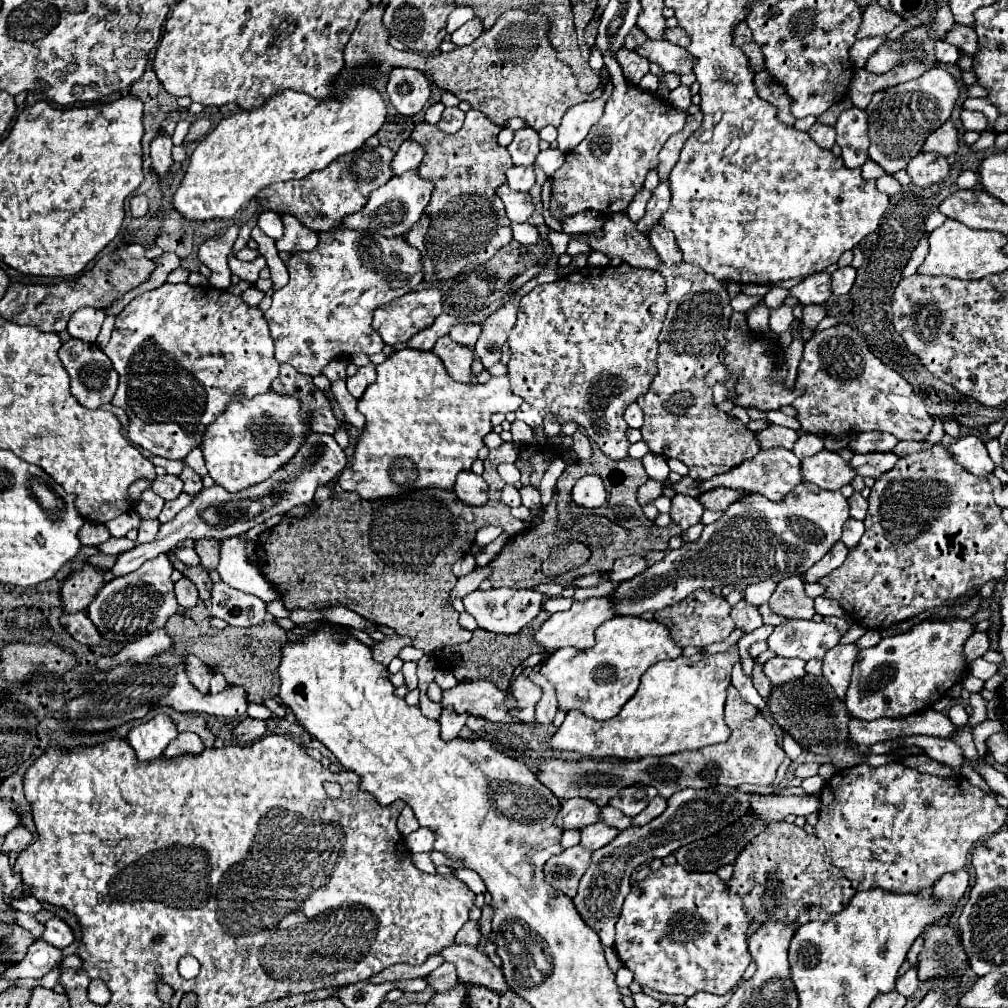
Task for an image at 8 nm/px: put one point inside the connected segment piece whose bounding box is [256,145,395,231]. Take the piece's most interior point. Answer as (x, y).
(320, 201)

